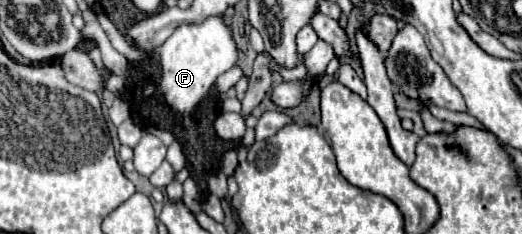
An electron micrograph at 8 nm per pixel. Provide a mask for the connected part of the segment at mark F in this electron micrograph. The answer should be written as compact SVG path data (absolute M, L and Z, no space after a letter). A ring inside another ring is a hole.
M209 17L201 25L181 25L159 47L161 81L159 91L165 103L179 115L189 115L209 95L215 79L229 71L237 61L237 49L231 31L223 25L221 17Z

